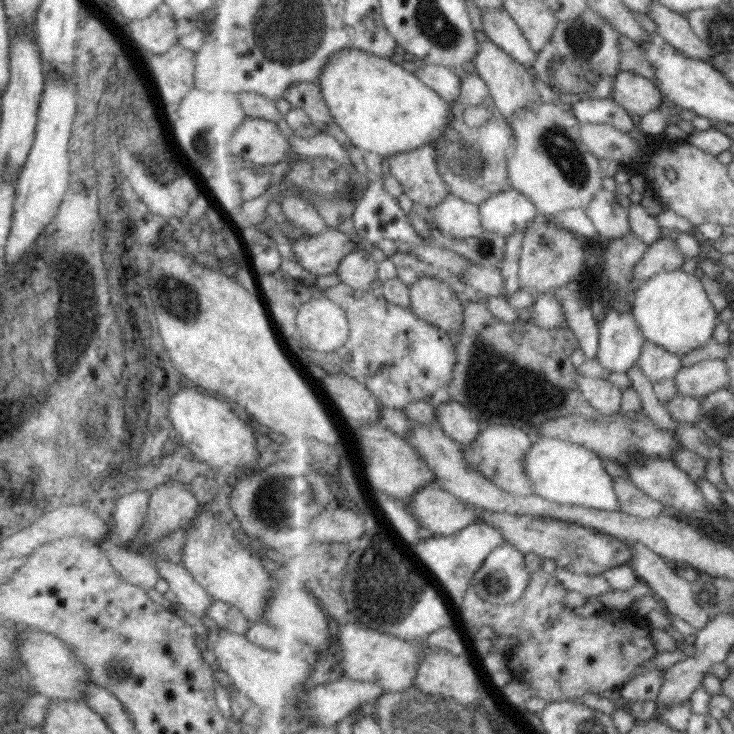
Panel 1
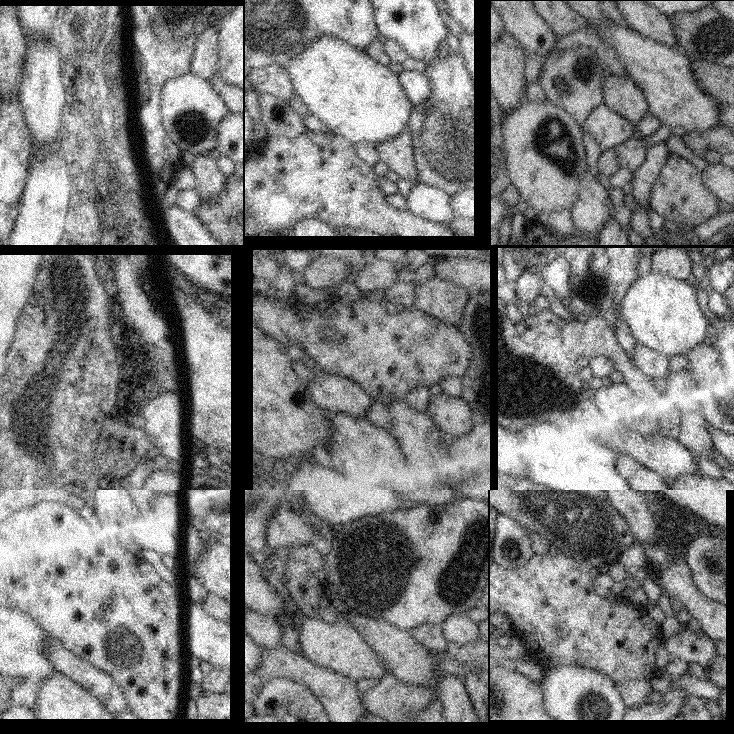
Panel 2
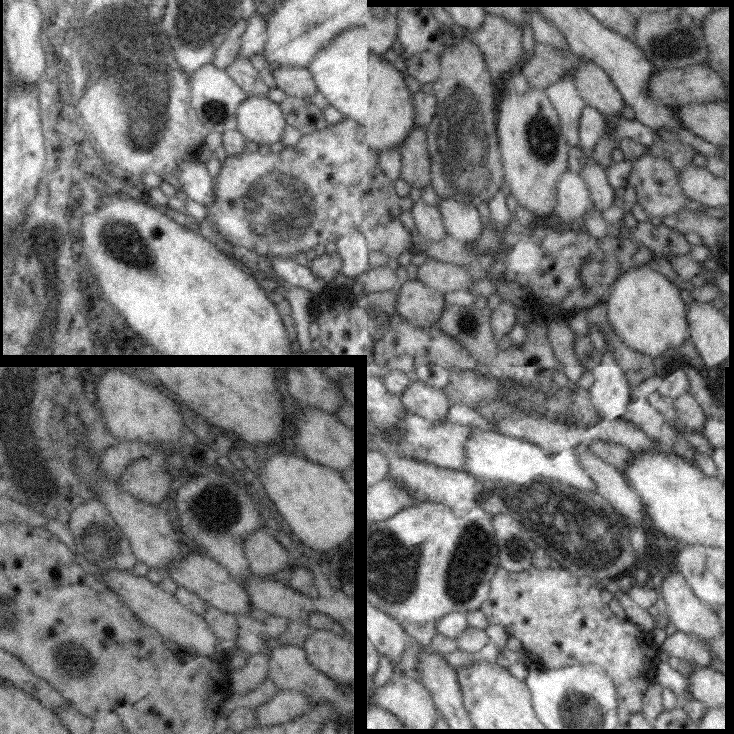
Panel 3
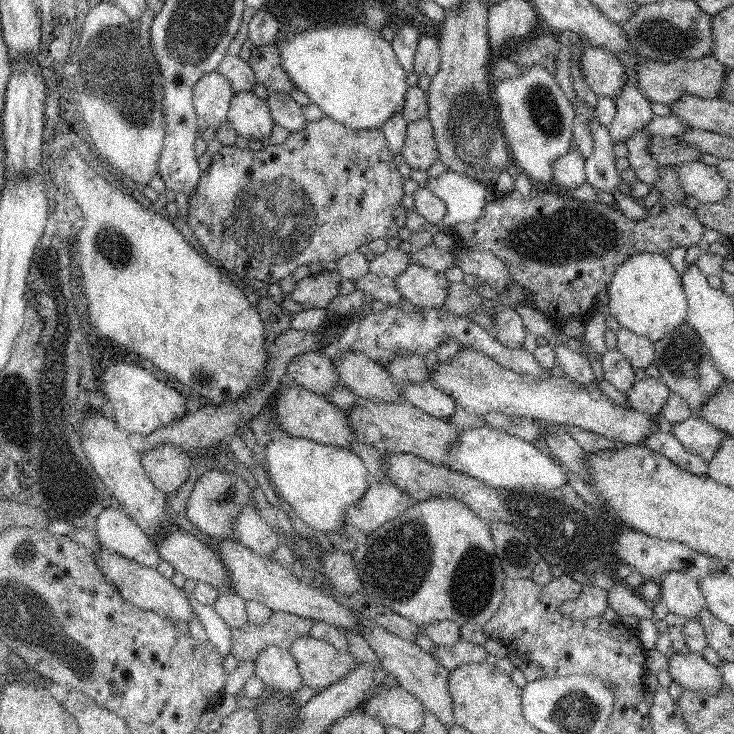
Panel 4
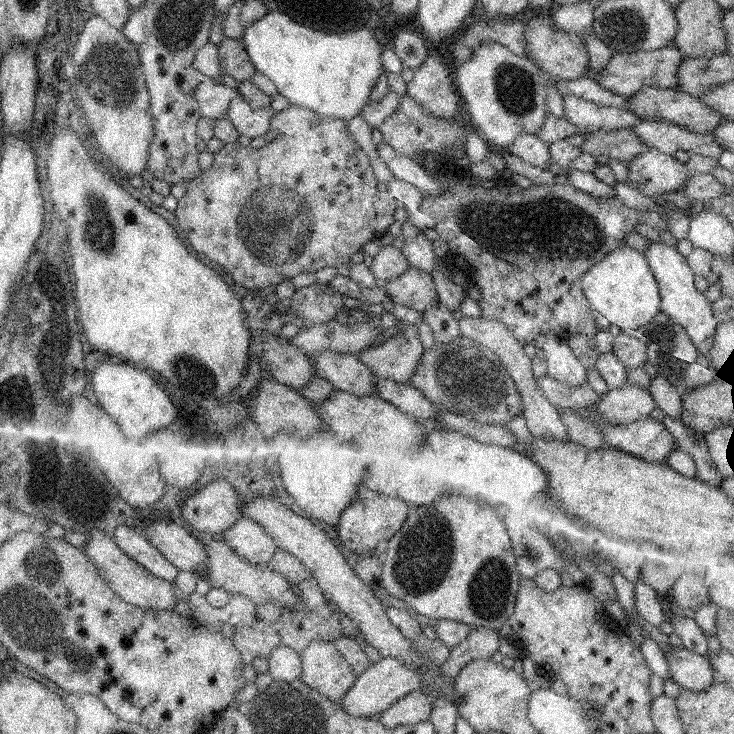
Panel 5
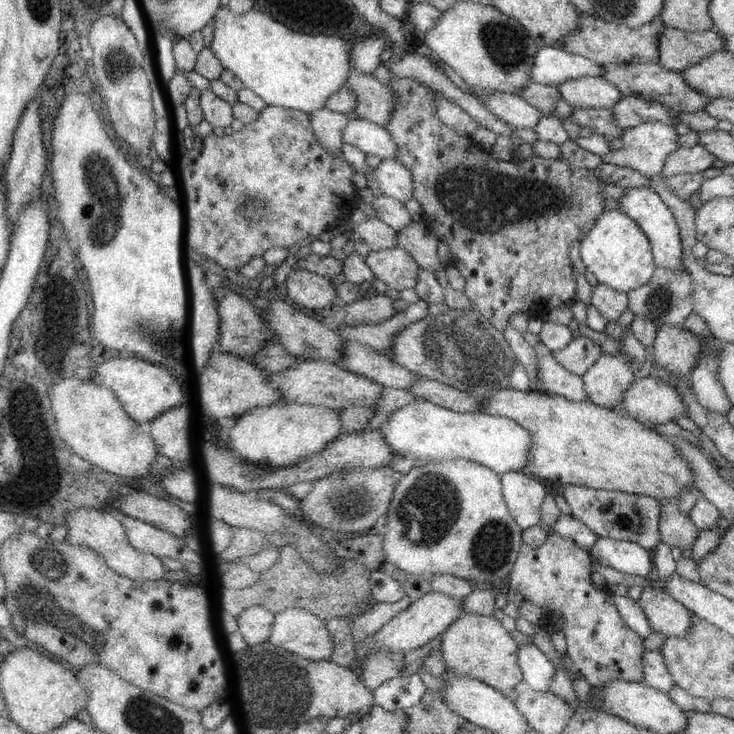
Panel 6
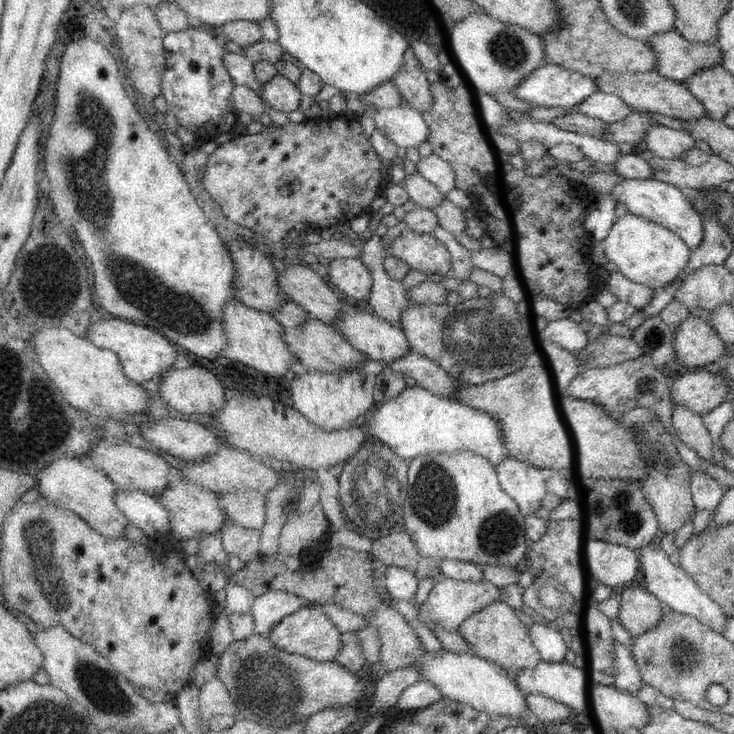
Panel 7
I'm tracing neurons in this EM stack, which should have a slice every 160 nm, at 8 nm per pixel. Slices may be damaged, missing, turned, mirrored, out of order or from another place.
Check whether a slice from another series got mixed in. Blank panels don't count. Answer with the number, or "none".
none

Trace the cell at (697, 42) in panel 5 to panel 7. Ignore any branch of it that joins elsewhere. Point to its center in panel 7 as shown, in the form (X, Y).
(697, 6)

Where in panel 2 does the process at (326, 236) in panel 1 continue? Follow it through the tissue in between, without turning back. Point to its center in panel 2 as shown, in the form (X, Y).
(324, 272)

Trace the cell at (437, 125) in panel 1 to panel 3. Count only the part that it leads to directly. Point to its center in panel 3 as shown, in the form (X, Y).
(366, 76)

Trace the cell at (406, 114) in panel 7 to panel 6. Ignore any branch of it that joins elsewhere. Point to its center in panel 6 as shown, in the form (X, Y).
(361, 134)

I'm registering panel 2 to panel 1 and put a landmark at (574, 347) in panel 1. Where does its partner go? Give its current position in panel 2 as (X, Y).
(579, 348)

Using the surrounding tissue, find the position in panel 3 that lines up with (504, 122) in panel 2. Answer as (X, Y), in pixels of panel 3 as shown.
(502, 125)

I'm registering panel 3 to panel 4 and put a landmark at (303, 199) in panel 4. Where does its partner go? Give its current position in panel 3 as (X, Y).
(308, 191)

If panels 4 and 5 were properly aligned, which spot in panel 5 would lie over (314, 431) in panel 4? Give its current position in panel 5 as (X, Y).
(315, 439)

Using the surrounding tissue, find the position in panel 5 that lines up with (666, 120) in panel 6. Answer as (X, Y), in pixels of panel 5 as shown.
(658, 148)

